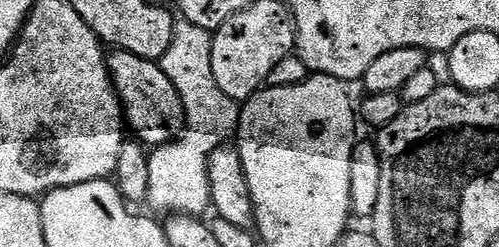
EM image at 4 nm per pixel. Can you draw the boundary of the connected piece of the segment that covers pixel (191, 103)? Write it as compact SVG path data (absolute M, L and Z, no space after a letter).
M178 21L174 24L174 36L172 37L172 45L168 45L168 53L164 53L164 57L160 60L162 72L168 77L168 81L172 81L172 85L176 85L176 93L180 93L180 101L184 105L184 113L186 114L186 129L182 132L177 141L165 143L163 147L153 148L149 152L150 160L148 161L148 197L146 203L154 211L163 211L163 216L171 215L192 215L195 217L205 216L205 211L211 210L210 206L210 186L208 185L208 167L210 155L213 154L218 147L229 144L231 140L238 134L238 117L240 114L239 100L228 97L224 93L224 89L220 89L220 85L216 85L216 77L212 74L212 41L214 40L211 32L200 29L200 25L192 25L185 21Z

